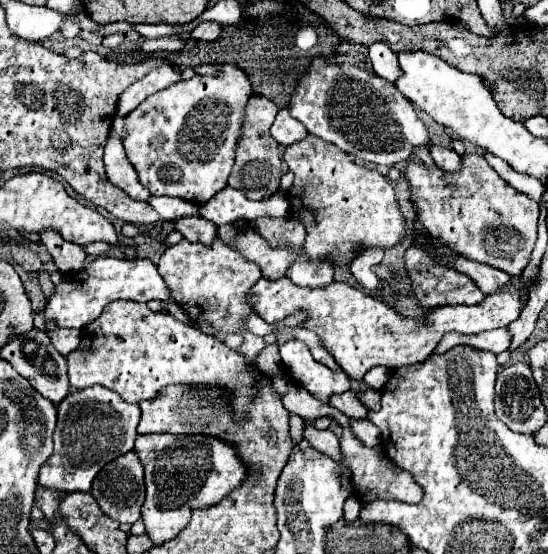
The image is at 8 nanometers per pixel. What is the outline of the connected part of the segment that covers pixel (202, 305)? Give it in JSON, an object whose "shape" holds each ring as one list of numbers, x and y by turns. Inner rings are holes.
{"shape":[[183,239,181,243,165,249,157,267,161,277,169,285,175,303,189,313,193,323,209,321,223,333,243,331,241,319,253,313,253,309,245,301,245,295,251,285,261,279,261,271,255,263,249,263,237,251,223,245,219,239,215,239,211,247,189,243,187,239]]}

